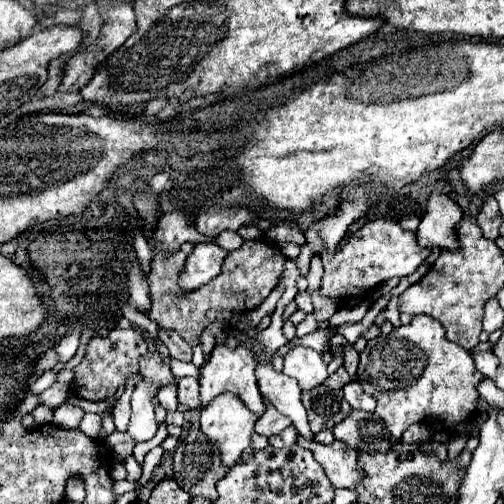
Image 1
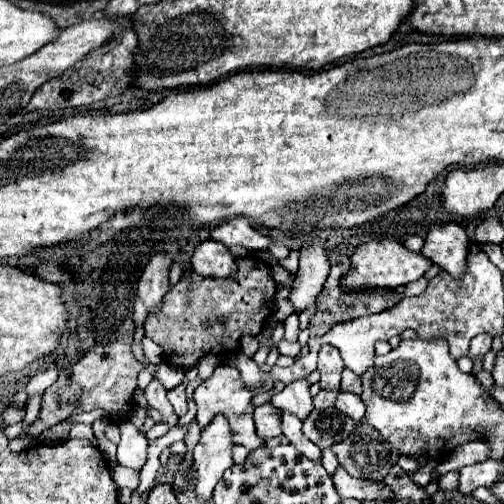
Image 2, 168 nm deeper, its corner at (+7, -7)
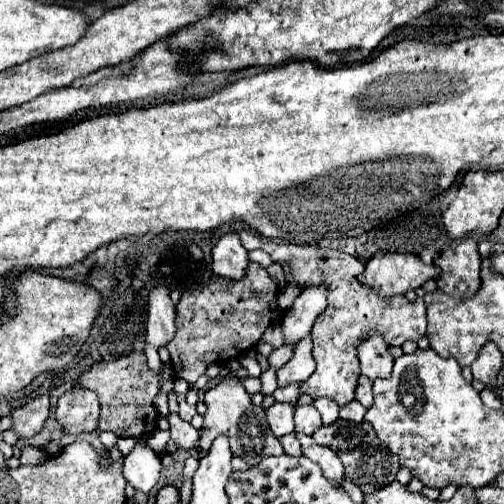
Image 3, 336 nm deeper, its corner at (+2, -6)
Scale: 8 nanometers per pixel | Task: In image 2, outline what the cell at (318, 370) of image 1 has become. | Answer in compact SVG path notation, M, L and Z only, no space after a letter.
M306 379L294 381L294 383L286 385L278 395L272 397L272 405L282 411L288 411L288 413L296 415L300 421L304 421L312 411L312 397L308 393L308 387L310 385Z

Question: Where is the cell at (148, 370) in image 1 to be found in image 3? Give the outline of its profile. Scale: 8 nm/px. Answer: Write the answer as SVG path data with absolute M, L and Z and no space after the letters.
M171 412L171 414L167 416L167 420L169 420L169 424L171 424L171 428L169 428L171 440L175 440L175 442L179 444L179 448L193 450L197 438L199 438L199 432L197 432L189 422L181 420L179 414L175 414L175 412Z

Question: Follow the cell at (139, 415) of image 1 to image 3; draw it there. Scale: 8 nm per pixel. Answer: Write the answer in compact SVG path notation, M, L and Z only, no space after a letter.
M137 442L135 448L125 456L123 476L135 490L147 494L157 484L159 472L161 472L161 460L147 444Z

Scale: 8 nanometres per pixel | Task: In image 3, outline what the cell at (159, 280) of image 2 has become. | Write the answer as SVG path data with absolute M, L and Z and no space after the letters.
M155 284L153 294L149 294L149 318L147 318L147 342L155 348L165 346L175 334L175 306L169 298L169 290L165 284Z

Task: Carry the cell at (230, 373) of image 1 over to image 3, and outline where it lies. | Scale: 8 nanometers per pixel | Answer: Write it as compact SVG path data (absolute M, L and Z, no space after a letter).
M227 376L217 386L207 390L203 402L207 406L207 412L203 416L201 440L199 440L199 448L203 452L209 450L211 442L217 434L225 434L229 438L231 452L235 456L241 456L243 460L247 460L251 466L255 466L257 462L261 462L267 456L281 456L283 454L279 440L271 434L271 430L265 422L265 412L251 402L251 396L247 394L247 390L243 388L243 384L237 376Z

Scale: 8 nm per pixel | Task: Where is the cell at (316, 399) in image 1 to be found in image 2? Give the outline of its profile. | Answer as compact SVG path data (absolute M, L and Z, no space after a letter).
M336 407L326 411L312 411L310 417L304 421L304 435L316 443L320 449L326 449L338 441L344 441L356 429L356 421L348 419Z

